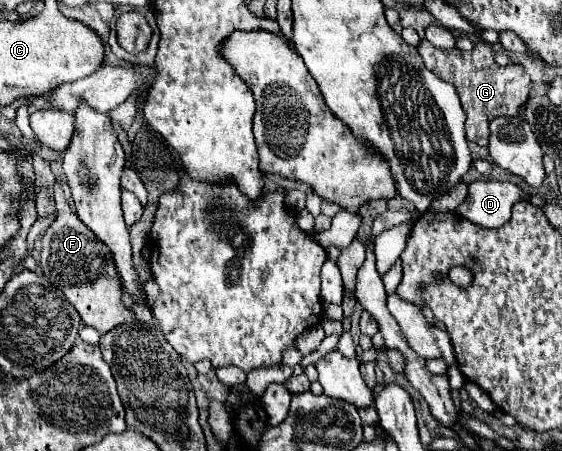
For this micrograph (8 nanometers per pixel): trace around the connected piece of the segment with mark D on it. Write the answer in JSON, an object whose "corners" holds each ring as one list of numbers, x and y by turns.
{"corners":[[473,181,457,213,475,225,499,229,511,219,511,207,527,195,507,181]]}

